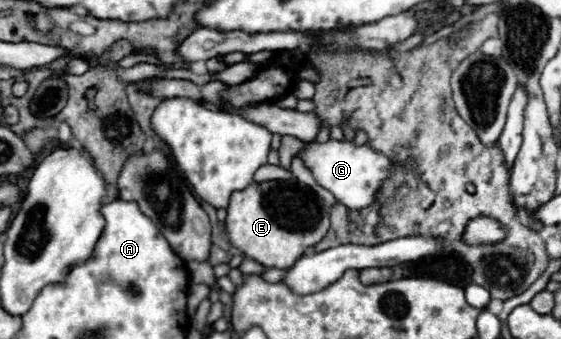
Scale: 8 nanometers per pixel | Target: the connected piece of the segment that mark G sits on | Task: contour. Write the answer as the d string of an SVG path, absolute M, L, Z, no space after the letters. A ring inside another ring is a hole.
M329 137L329 141L319 143L309 141L303 145L303 149L297 153L297 157L303 161L303 165L311 171L313 179L327 191L335 195L339 203L343 203L351 211L361 211L369 207L375 199L383 183L393 175L395 167L403 167L407 163L393 161L393 157L385 157L385 153L373 149L371 145L355 145L353 141L339 141Z

